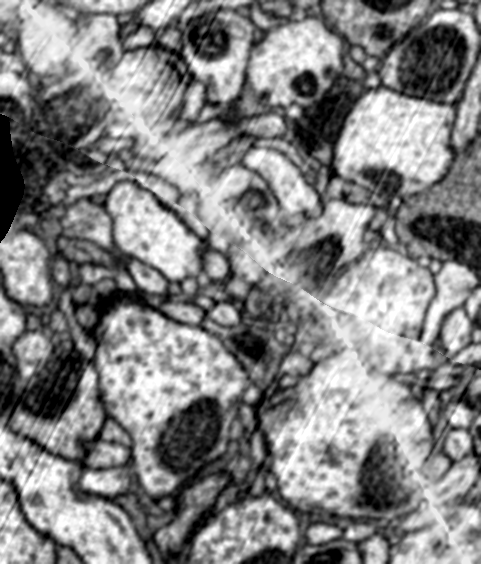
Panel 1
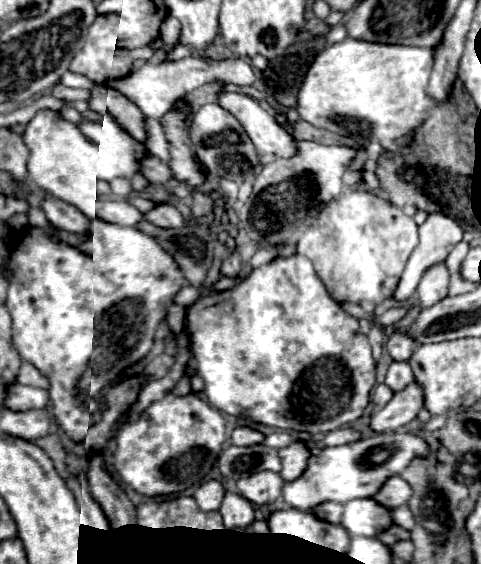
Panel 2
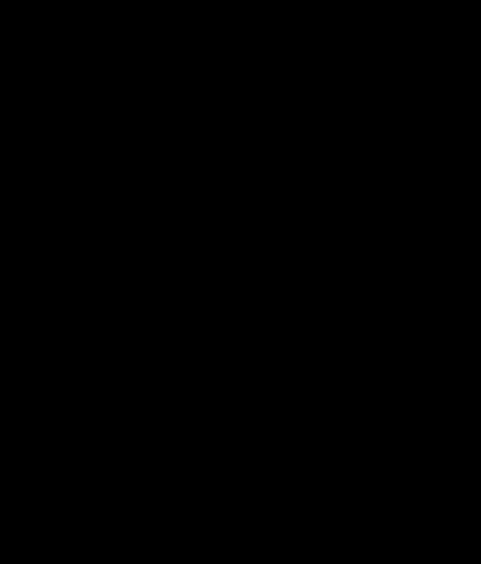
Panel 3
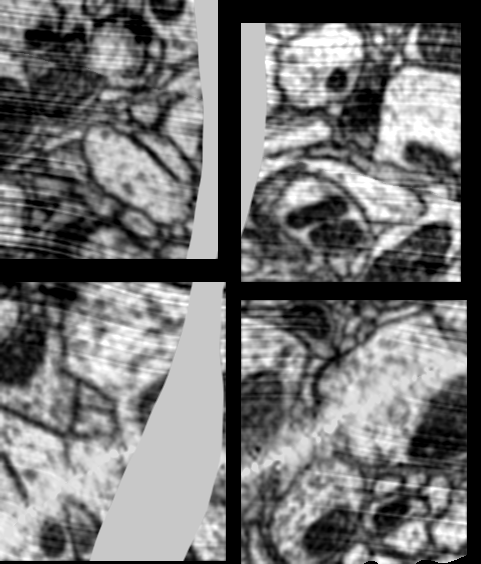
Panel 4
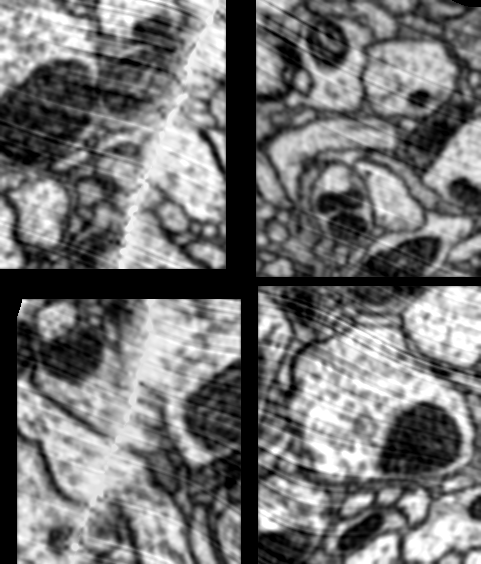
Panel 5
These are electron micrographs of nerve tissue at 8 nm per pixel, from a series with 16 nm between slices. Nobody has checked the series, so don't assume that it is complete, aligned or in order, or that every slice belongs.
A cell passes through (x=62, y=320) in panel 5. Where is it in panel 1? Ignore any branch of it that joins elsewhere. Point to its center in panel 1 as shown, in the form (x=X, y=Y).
(x=34, y=350)

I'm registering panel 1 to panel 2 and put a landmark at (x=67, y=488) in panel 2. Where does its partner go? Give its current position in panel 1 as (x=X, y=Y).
(x=145, y=548)

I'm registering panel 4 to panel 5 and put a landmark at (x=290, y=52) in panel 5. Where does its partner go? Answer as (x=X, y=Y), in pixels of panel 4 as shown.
(x=138, y=25)

